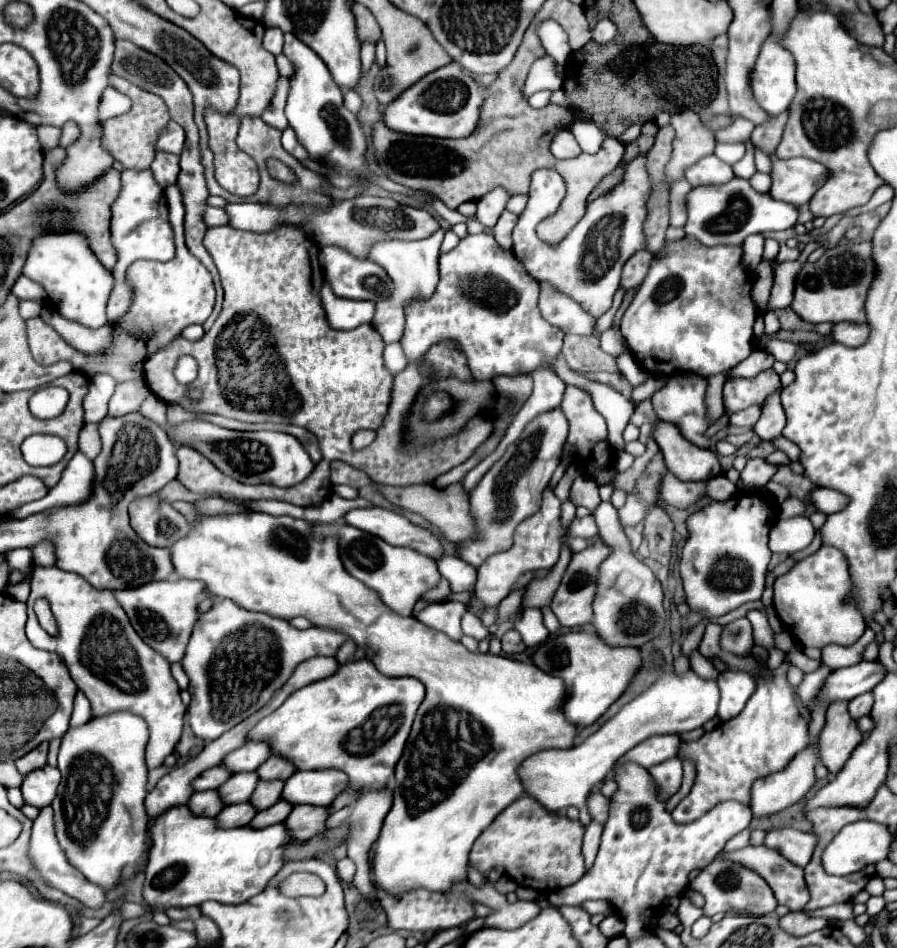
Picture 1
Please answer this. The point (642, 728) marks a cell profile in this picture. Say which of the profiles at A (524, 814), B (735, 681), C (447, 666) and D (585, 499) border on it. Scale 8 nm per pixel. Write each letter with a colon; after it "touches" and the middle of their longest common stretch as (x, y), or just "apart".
A: touches (543, 805)
B: touches (719, 696)
C: touches (532, 755)
D: apart

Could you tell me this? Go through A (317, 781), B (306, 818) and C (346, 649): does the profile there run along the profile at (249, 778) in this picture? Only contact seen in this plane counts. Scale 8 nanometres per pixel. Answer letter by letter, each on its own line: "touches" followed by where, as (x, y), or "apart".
A: apart
B: apart
C: apart

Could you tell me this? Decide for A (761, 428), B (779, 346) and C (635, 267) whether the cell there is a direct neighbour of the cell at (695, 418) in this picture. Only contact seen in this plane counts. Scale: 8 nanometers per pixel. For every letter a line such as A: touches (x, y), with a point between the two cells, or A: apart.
A: apart
B: apart
C: apart

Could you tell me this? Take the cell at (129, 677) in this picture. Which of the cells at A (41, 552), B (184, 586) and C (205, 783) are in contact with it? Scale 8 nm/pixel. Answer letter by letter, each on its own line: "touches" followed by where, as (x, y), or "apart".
A: touches (45, 566)
B: touches (136, 631)
C: apart

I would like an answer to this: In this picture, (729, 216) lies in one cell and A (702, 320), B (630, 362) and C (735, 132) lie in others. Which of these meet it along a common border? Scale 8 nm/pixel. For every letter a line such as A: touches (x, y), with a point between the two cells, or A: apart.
A: touches (711, 246)
B: apart
C: apart

